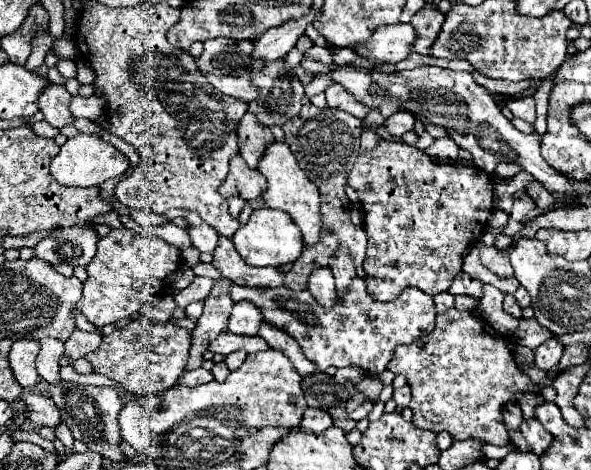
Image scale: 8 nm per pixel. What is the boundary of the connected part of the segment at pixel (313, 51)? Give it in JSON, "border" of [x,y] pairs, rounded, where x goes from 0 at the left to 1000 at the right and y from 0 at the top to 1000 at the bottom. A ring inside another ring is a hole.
{"border":[[[525,102],[525,106],[518,106],[518,119],[525,119],[528,128],[541,128],[548,136],[565,136],[562,111],[555,102]]]}

